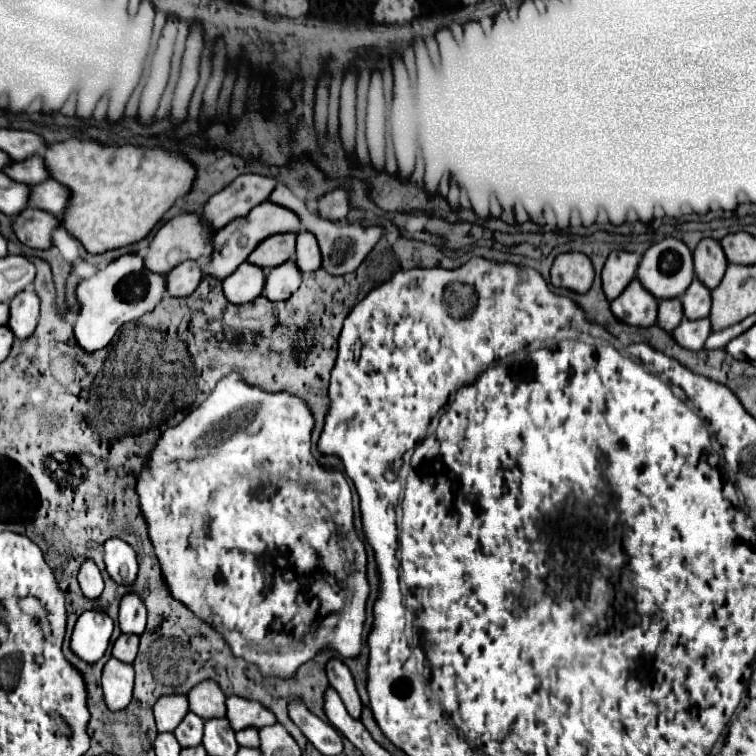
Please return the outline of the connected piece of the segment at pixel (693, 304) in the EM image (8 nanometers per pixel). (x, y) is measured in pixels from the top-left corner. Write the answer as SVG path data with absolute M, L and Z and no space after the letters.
M695 278L687 288L687 292L681 296L681 302L683 302L683 312L689 320L707 318L711 308L711 292Z

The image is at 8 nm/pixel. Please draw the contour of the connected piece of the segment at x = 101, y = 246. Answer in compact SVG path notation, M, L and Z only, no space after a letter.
M71 138L49 144L43 160L49 176L71 190L61 226L75 236L89 254L103 254L143 240L175 200L191 190L195 180L195 168L185 158L161 148L107 148L91 140L79 142Z

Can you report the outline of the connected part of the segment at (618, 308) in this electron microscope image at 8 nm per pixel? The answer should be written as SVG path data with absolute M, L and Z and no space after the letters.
M633 280L619 298L611 302L611 312L617 320L623 320L631 326L651 326L657 320L657 300L641 288L637 280Z

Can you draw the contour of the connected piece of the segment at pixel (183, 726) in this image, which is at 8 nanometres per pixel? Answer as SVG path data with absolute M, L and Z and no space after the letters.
M189 712L183 722L175 728L175 738L181 744L181 748L191 748L191 746L199 746L201 738L203 738L203 720L199 716L195 716L193 712Z

